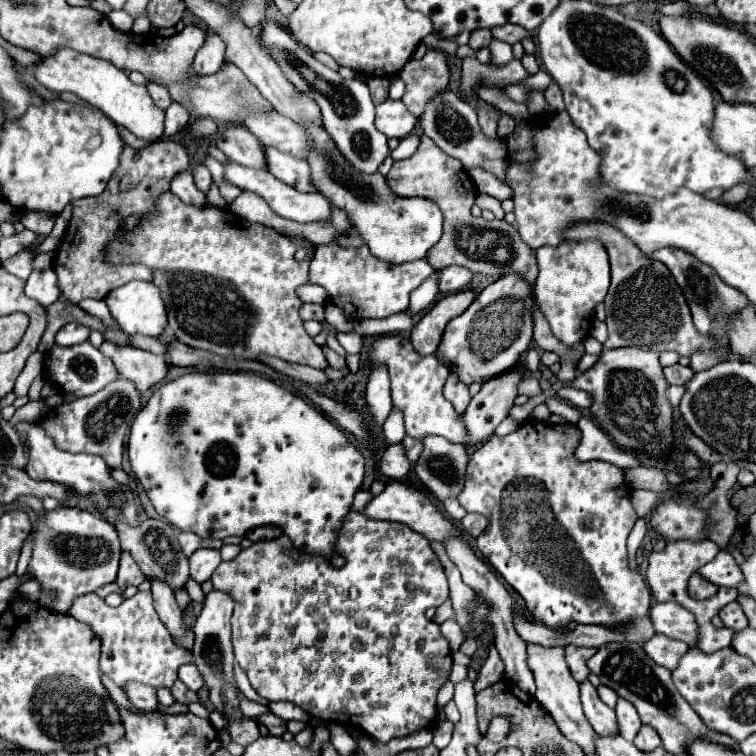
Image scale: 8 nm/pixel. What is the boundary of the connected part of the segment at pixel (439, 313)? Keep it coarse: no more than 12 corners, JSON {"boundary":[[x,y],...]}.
{"boundary":[[472,290],[440,298],[412,328],[410,342],[434,354],[446,324],[474,300]]}

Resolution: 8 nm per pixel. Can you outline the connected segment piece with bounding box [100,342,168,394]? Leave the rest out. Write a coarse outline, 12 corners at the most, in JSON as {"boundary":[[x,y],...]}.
{"boundary":[[104,342],[118,374],[142,394],[168,374],[166,356]]}

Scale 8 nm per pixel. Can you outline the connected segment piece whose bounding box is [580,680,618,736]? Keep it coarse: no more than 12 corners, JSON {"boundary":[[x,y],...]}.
{"boundary":[[590,680],[580,682],[580,702],[596,734],[618,734],[614,710],[598,700]]}

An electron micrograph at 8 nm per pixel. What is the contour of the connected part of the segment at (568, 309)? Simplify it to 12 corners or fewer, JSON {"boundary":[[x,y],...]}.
{"boundary":[[600,240],[538,248],[536,300],[566,346],[610,286]]}

